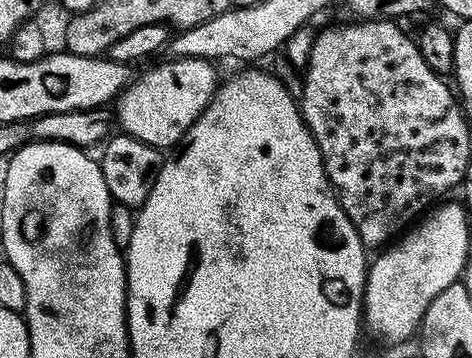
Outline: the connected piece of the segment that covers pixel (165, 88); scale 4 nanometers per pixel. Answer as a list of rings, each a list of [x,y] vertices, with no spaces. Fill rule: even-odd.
[[[174,58],[160,62],[133,77],[114,102],[114,118],[123,133],[151,146],[172,148],[202,116],[216,94],[218,77],[207,58]],[[168,146],[168,147],[167,147]]]

